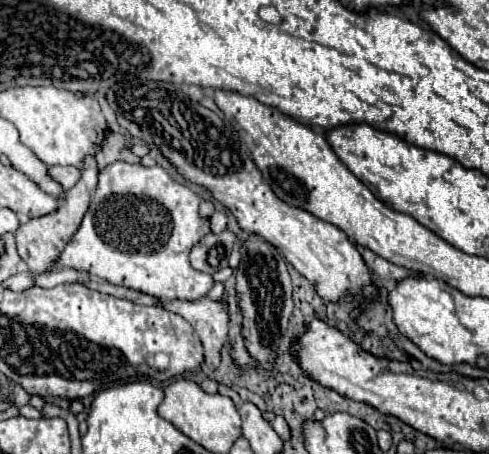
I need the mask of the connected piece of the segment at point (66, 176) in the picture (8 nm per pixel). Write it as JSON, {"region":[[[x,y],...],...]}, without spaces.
{"region":[[[49,166],[49,176],[59,182],[65,190],[71,188],[77,180],[79,180],[79,168],[73,168],[73,166]]]}

